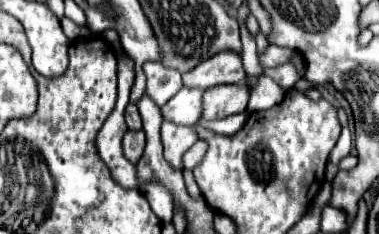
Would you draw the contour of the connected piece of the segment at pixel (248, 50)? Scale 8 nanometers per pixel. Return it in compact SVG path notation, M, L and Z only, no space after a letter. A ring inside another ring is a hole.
M240 25L240 29L244 29L242 35L242 63L248 75L260 75L262 67L258 61L258 53L256 53L256 37L246 29L246 25Z

